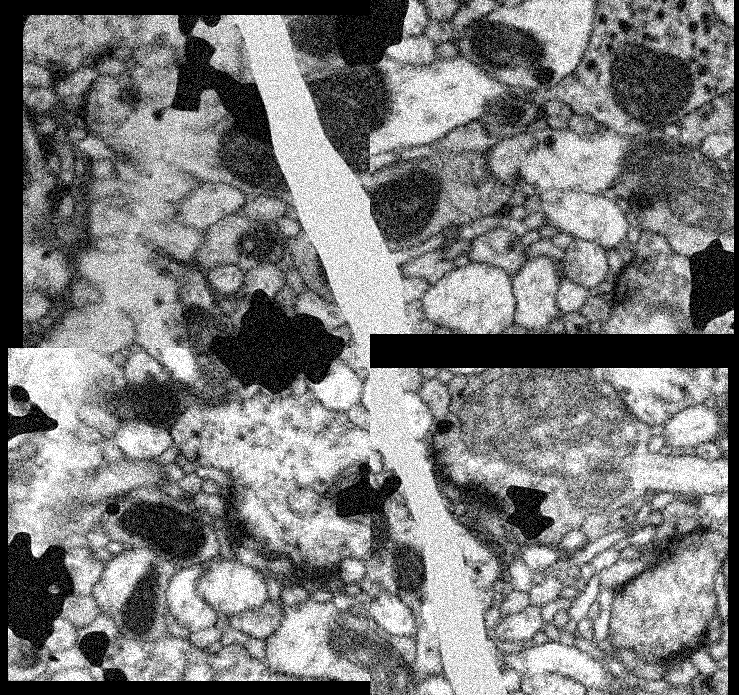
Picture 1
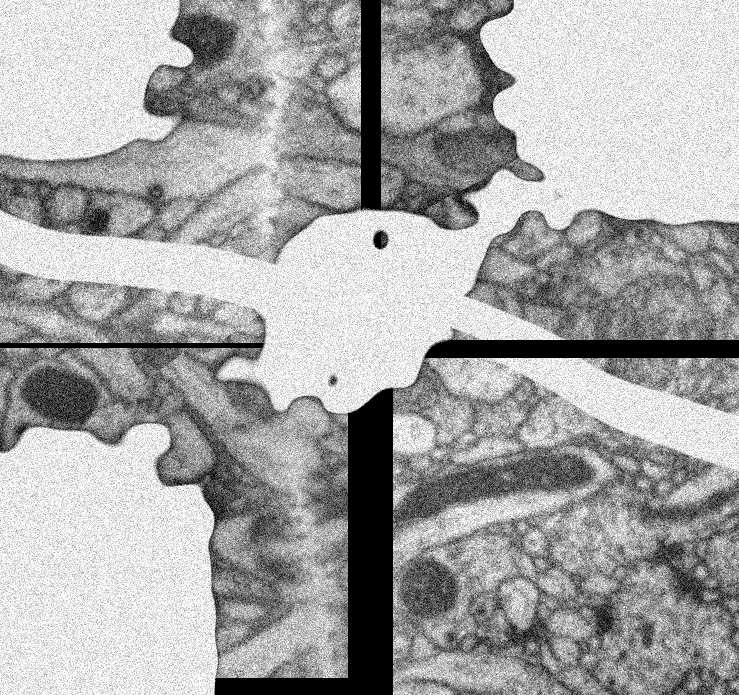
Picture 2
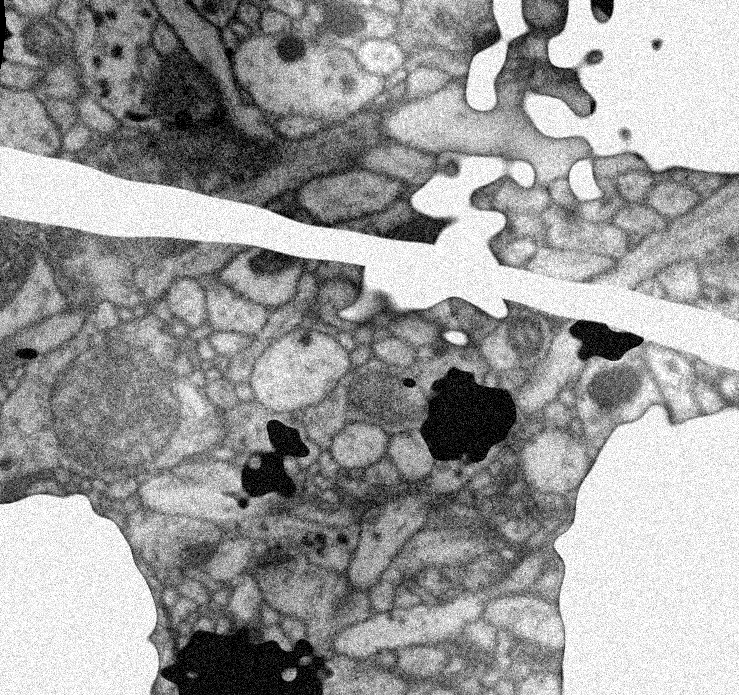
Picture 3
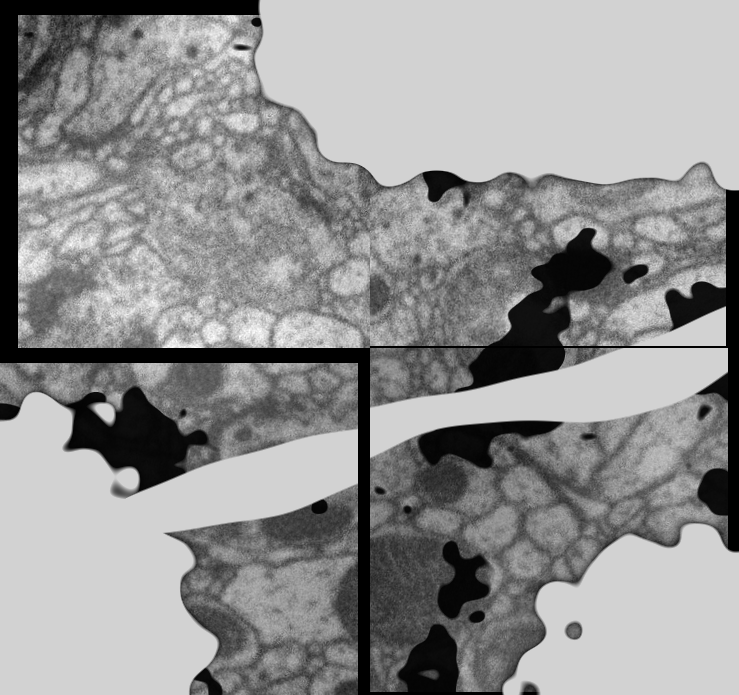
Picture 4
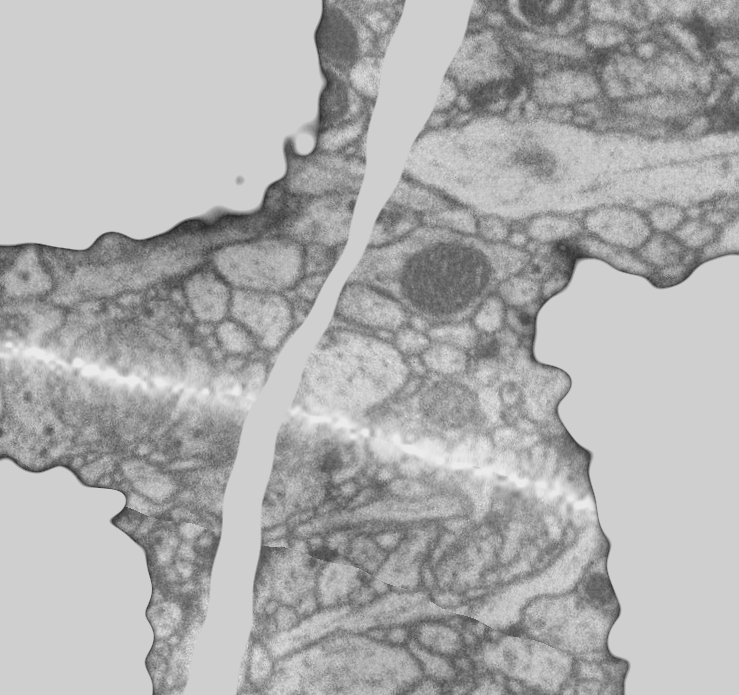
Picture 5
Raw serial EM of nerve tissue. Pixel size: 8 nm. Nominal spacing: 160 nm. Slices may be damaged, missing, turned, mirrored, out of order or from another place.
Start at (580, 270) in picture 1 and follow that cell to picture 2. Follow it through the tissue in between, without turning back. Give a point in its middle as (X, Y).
(585, 224)

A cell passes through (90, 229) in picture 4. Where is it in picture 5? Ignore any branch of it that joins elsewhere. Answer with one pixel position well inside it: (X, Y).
(146, 479)

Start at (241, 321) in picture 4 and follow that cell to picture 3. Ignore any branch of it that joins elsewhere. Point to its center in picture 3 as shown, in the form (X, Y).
(224, 312)

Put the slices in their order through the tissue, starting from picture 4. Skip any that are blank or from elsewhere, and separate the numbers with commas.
4, 1, 5, 3, 2

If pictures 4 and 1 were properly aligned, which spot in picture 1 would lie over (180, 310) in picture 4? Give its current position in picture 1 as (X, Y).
(607, 321)

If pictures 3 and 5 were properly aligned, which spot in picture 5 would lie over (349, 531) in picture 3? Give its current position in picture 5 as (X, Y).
(390, 533)

